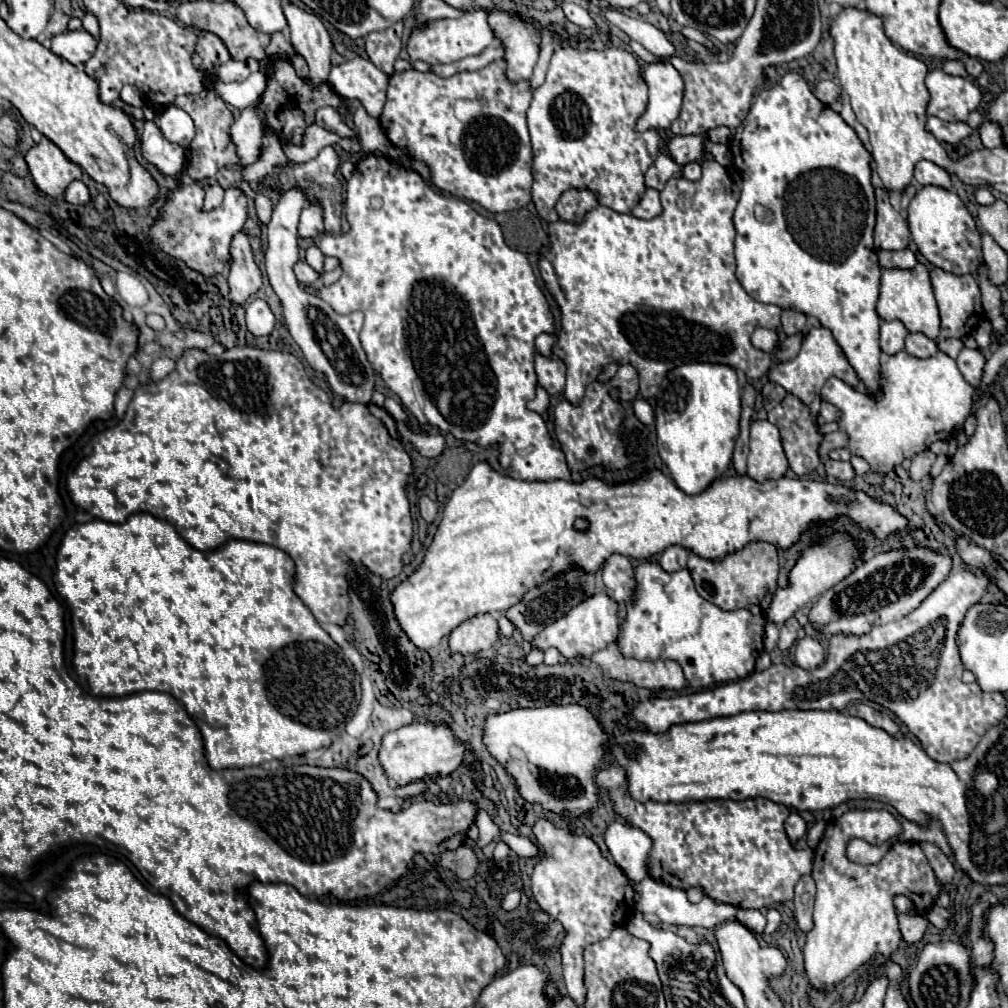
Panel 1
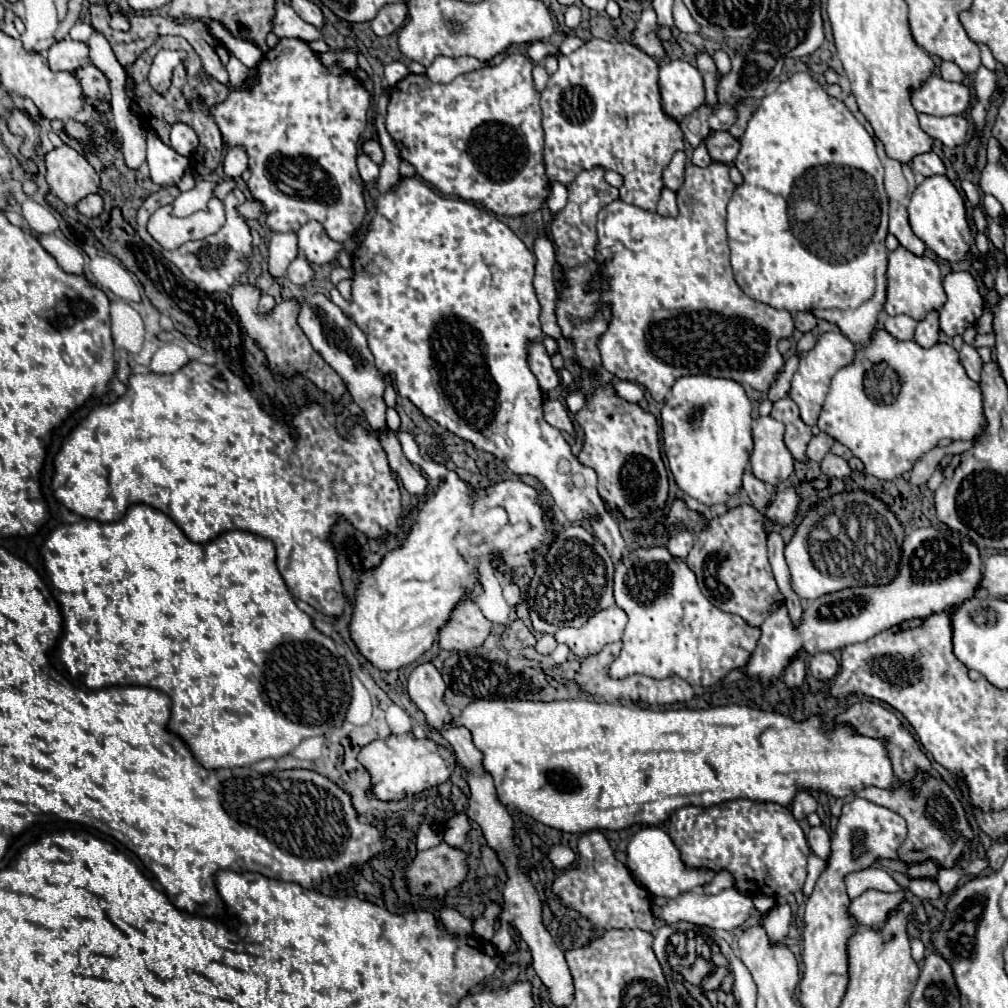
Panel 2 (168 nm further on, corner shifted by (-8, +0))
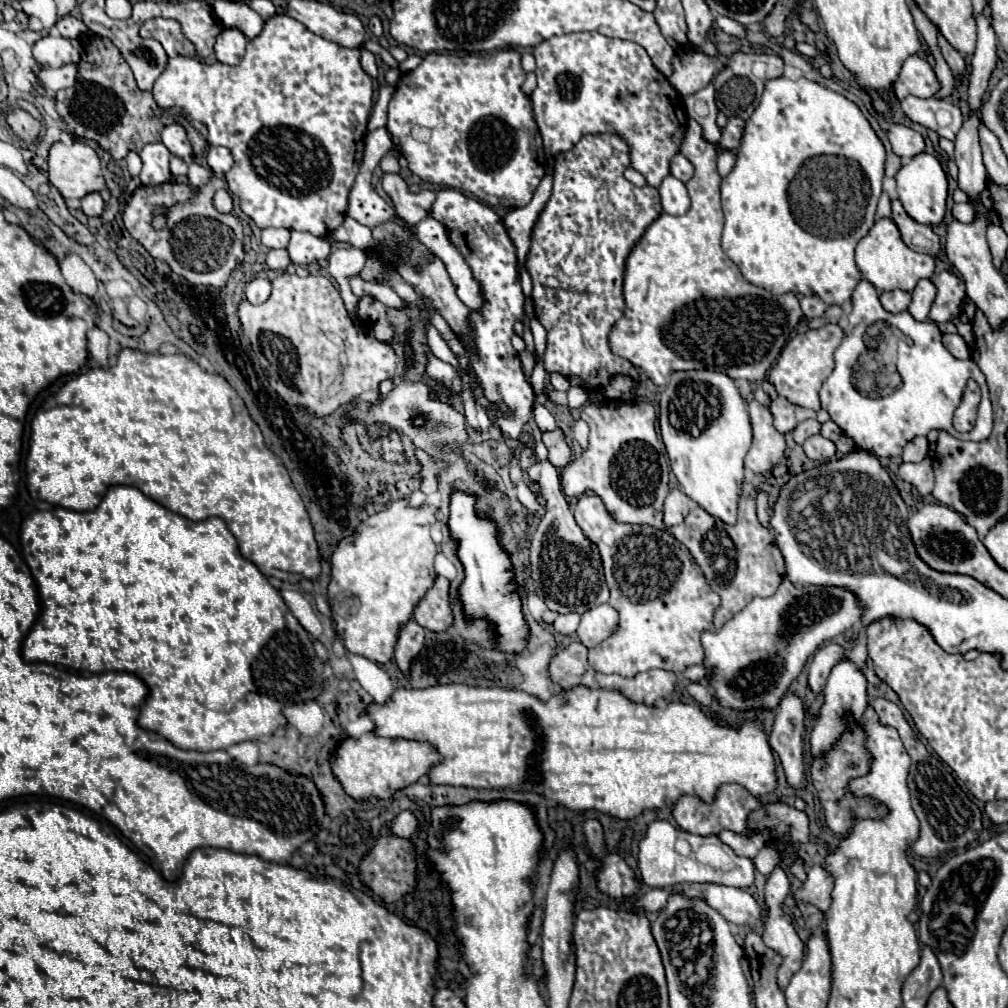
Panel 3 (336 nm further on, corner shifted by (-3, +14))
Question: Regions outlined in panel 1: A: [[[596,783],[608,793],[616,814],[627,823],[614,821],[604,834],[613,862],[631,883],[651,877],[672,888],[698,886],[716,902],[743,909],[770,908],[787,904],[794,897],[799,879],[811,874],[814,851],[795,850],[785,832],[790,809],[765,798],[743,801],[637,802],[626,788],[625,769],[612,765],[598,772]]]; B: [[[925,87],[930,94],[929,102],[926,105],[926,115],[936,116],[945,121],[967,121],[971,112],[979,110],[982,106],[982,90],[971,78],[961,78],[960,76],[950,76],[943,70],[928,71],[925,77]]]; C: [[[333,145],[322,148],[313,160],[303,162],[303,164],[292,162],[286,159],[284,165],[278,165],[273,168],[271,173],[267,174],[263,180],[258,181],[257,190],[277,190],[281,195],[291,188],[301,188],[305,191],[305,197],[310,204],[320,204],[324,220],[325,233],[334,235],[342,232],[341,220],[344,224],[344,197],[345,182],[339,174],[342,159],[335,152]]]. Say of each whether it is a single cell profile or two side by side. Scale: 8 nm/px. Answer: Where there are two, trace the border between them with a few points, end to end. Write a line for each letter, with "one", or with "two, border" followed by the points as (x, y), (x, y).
A: two, border (627, 823), (641, 829), (652, 840), (647, 865), (650, 876)
B: one
C: one

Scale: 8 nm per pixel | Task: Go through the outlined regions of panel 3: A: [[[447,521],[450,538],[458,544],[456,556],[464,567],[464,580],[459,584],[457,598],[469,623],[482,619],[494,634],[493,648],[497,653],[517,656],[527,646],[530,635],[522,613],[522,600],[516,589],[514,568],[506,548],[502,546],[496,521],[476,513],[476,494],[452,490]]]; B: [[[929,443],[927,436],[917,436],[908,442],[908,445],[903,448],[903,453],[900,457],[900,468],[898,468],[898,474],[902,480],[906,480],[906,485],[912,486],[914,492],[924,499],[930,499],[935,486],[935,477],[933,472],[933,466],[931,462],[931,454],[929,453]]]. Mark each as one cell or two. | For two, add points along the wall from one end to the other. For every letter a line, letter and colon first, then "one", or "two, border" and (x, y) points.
A: one
B: two, border (929, 458), (927, 457), (917, 462), (900, 460)

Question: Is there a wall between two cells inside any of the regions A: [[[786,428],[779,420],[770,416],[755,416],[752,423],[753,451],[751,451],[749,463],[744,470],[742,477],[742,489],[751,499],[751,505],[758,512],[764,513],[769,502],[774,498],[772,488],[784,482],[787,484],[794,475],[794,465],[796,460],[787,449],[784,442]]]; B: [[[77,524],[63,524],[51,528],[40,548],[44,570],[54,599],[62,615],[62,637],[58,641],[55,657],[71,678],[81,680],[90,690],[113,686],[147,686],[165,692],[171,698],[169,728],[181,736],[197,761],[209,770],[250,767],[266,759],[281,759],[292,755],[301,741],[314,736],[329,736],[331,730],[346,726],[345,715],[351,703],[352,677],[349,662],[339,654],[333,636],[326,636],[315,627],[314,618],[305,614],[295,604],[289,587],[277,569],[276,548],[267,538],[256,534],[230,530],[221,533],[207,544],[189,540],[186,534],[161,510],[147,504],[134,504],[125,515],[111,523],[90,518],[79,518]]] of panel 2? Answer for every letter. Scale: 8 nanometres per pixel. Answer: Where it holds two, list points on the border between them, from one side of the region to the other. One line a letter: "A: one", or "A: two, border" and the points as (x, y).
A: two, border (750, 465), (752, 473), (771, 489)
B: one

